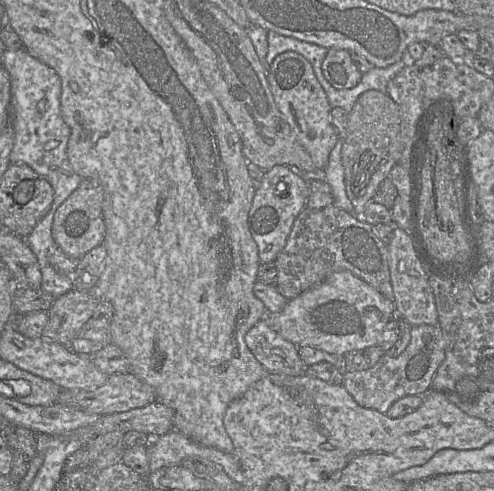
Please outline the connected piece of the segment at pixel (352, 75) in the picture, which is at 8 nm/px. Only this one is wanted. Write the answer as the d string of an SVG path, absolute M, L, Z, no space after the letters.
M343 49L328 50L322 62L322 73L324 78L338 90L354 88L362 77L350 52Z

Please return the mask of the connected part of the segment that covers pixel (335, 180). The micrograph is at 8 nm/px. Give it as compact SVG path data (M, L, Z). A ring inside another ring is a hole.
M339 138L328 157L328 164L323 172L318 176L330 185L335 207L341 208L346 212L354 214L354 207L347 196L344 182L344 168L341 161L341 149L343 139Z

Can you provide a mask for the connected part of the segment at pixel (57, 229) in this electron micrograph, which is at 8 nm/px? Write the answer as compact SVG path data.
M85 178L80 186L58 207L52 225L56 245L69 257L81 259L102 244L106 234L103 218L103 188L96 179Z

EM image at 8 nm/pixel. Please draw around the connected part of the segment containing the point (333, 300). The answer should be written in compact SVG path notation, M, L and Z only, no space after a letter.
M338 271L332 273L328 278L326 278L322 283L318 284L315 287L312 287L297 297L287 301L284 309L277 315L271 315L270 325L272 328L280 334L284 339L294 343L297 346L311 346L320 350L324 350L328 353L344 355L351 351L364 349L370 346L379 345L380 337L382 332L387 325L387 323L396 316L395 302L385 298L376 288L371 286L369 283L363 279L357 277L350 271Z

